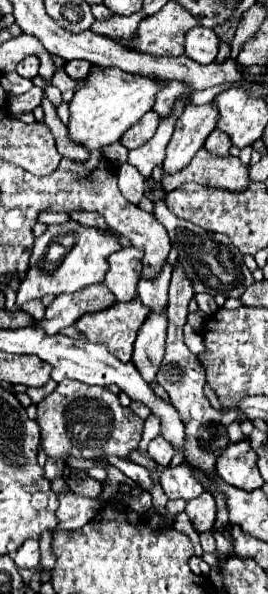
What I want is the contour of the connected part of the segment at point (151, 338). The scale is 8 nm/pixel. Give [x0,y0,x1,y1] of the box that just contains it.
[132,312,166,384]

